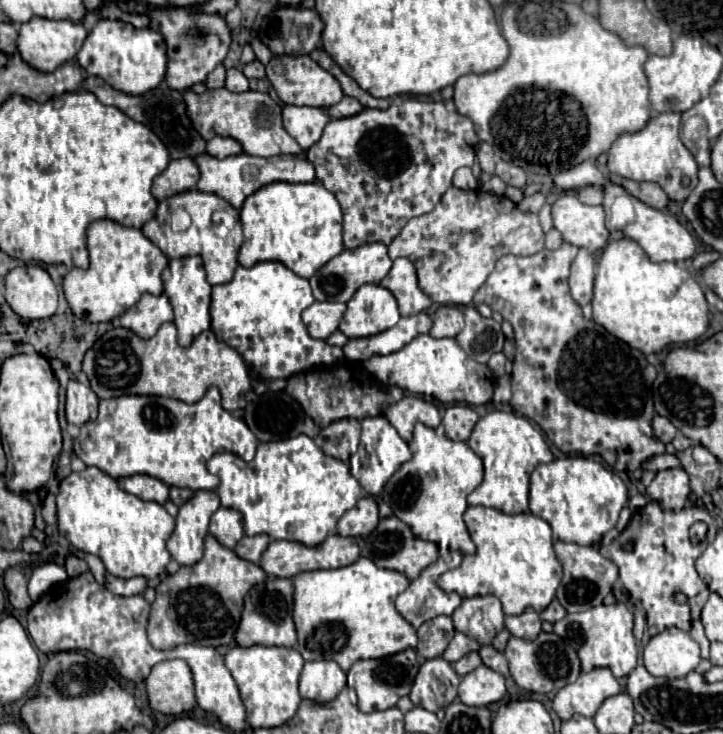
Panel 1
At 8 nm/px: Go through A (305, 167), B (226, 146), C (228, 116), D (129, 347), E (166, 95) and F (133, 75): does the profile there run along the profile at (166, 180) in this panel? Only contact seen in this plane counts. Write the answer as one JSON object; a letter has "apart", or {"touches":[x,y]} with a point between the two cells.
{"A":{"touches":[199,172]},"B":"apart","C":"apart","D":"apart","E":{"touches":[181,158]},"F":"apart"}

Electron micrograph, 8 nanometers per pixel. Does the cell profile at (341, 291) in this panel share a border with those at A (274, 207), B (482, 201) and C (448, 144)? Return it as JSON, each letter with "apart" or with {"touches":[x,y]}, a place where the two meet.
{"A":{"touches":[325,263]},"B":{"touches":[387,252]},"C":{"touches":[367,243]}}

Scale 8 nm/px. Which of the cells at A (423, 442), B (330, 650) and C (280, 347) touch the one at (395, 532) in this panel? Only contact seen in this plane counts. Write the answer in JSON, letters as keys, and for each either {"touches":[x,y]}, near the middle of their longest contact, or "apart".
{"A":{"touches":[414,533]},"B":{"touches":[385,568]},"C":"apart"}

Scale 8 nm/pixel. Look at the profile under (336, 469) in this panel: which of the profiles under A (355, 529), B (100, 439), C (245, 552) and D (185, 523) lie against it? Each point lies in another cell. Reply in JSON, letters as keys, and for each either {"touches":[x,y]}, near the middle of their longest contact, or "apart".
{"A":{"touches":[346,511]},"B":{"touches":[231,452]},"C":{"touches":[259,533]},"D":{"touches":[218,498]}}

